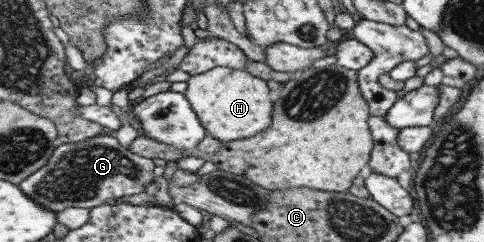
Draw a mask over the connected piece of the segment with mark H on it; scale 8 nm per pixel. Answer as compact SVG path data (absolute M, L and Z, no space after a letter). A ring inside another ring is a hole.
M214 67L189 76L185 82L184 97L208 136L222 142L233 141L256 135L269 126L274 97L265 81L245 68Z

